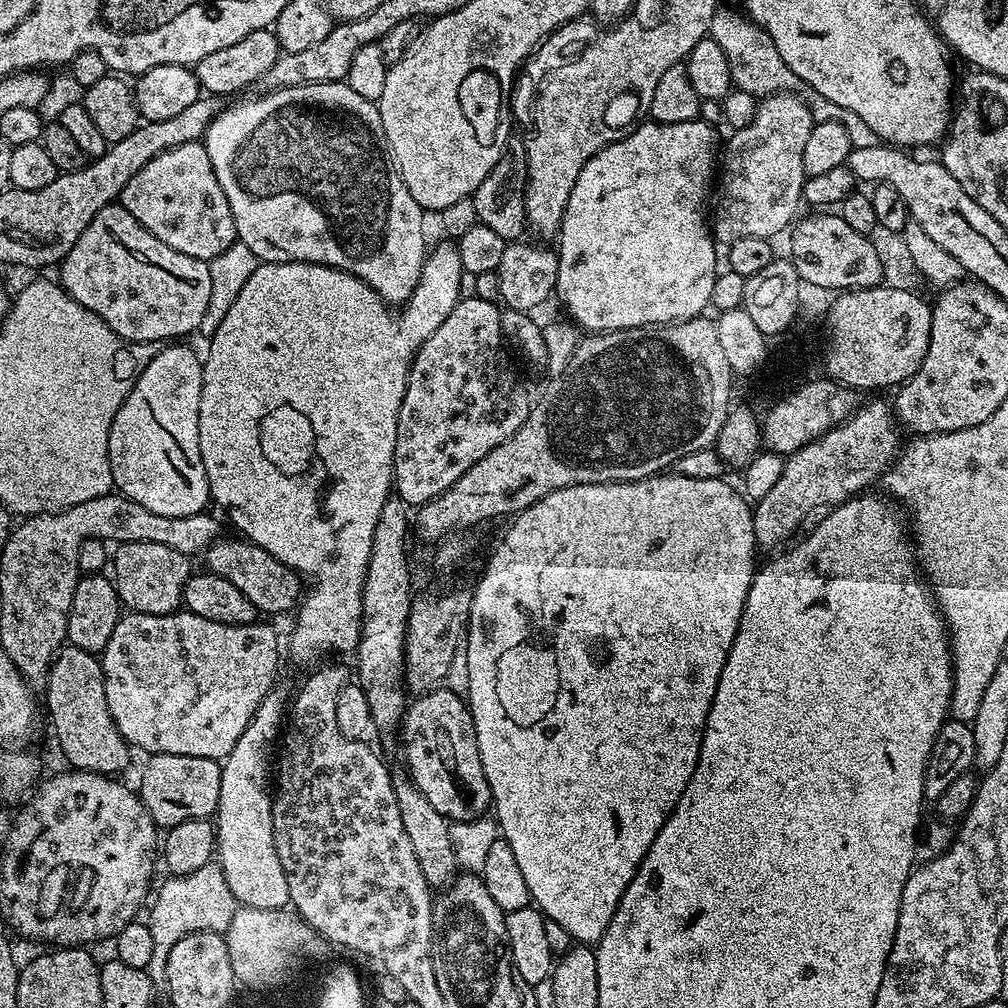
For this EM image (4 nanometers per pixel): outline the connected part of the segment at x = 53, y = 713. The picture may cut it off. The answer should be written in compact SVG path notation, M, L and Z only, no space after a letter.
M65 646L56 653L48 672L48 716L60 743L60 752L73 769L120 774L128 764L130 745L118 730L106 702L104 665L93 653Z

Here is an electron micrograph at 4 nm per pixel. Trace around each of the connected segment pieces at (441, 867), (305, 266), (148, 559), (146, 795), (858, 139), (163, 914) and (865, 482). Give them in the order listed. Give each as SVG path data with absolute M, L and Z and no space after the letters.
M407 771L392 772L392 785L394 798L398 798L398 811L402 818L402 826L410 838L410 847L418 857L418 866L422 866L422 874L426 874L428 887L433 890L443 890L456 879L458 865L454 846L451 844L450 822L430 802L426 802L426 794L414 786L411 776Z
M443 242L431 249L430 255L424 261L424 272L420 275L420 285L414 290L414 294L409 298L408 303L403 305L399 311L393 310L379 294L372 289L366 282L362 282L354 274L343 272L337 268L330 266L322 266L321 264L311 264L310 262L286 262L285 264L266 264L257 263L254 274L250 274L250 282L246 282L246 286L242 286L242 290L238 293L238 298L234 298L234 306L230 306L230 310L226 310L226 318L222 318L222 322L218 326L218 330L207 341L208 357L203 357L204 377L202 378L202 402L198 406L198 446L202 450L202 462L206 470L206 478L208 479L208 490L213 501L216 500L222 507L228 511L228 516L232 519L232 524L237 528L239 535L245 540L251 540L253 544L262 546L274 558L278 558L278 562L282 562L286 566L295 568L301 577L310 579L316 583L316 592L320 596L329 596L332 600L344 600L347 596L352 598L359 597L364 591L364 580L368 576L368 563L370 562L370 550L374 542L374 528L378 526L378 514L382 514L382 506L388 501L388 497L394 488L394 477L392 475L392 463L394 462L394 450L396 449L396 435L398 434L398 414L402 406L402 398L406 394L406 386L408 385L408 372L412 369L412 357L426 342L426 338L430 338L430 334L434 334L434 330L438 330L438 326L442 326L442 322L446 322L446 318L450 314L450 310L454 310L454 306L461 299L459 294L459 286L464 273L462 266L462 258L460 257L459 247L452 242Z
M131 540L117 549L110 560L110 572L121 605L128 612L161 616L177 611L183 605L184 587L194 575L193 561L189 557L178 554L178 550L170 550L170 546L162 546L162 542Z
M161 752L149 755L147 760L148 765L140 776L138 795L157 829L167 830L187 820L203 820L215 813L222 786L221 761Z
M727 6L717 8L708 27L708 35L714 42L718 42L718 46L722 46L722 50L726 53L726 62L730 62L730 76L735 88L757 98L773 96L779 92L802 93L804 104L810 110L815 123L842 122L853 148L874 146L878 143L874 130L870 130L870 126L866 126L866 122L862 122L858 114L853 114L851 110L822 98L822 94L806 87L804 80L798 78L798 74L794 74L790 66L786 66L782 54L778 54L778 46L774 46L774 38L770 38L767 30L759 24L753 24L747 15L737 12Z
M210 862L185 876L169 875L167 879L160 889L155 889L146 917L150 935L154 937L154 958L150 958L146 971L156 986L165 983L168 959L171 958L178 942L186 938L186 934L227 930L238 907L230 886L226 886L226 878L219 863Z
M872 400L869 404L867 401L861 403L860 407L838 426L834 426L829 432L812 440L806 446L802 446L797 452L791 453L785 459L784 469L778 482L774 482L770 490L766 490L761 500L755 501L752 521L757 545L761 549L776 547L779 549L785 543L783 540L787 536L795 537L821 510L837 508L839 504L846 503L853 496L871 489L868 487L875 480L877 483L881 479L901 451L902 441L900 442L900 432L896 429L896 424L898 425L898 420L889 401L888 404L884 400Z

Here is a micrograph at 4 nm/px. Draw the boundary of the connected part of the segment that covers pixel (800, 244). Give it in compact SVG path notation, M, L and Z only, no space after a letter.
M840 215L808 216L805 220L797 219L791 232L790 259L805 285L851 290L874 288L883 281L882 264L874 246L871 245L867 236L858 234L858 230L852 229L847 222L842 222Z

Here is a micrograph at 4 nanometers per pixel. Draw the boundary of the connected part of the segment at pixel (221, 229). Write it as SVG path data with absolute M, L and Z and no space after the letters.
M203 143L174 146L146 162L120 191L119 203L130 210L154 238L166 242L166 246L174 246L174 250L182 250L182 254L190 254L190 258L213 260L222 250L230 250L230 246L237 243L230 202L222 186L218 186L210 154Z

